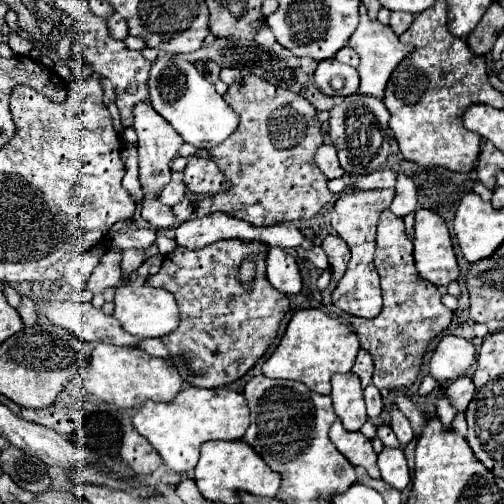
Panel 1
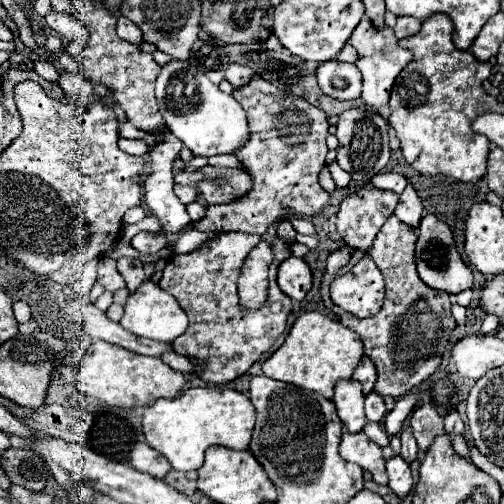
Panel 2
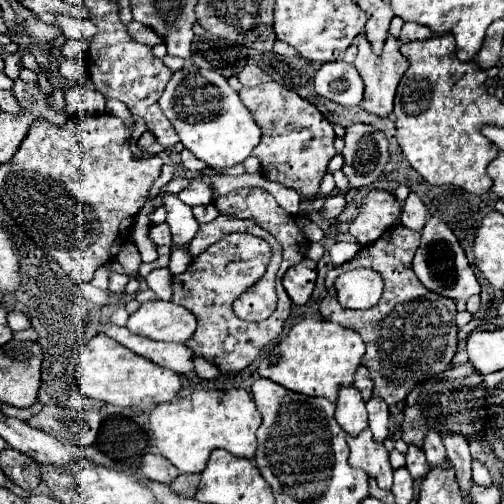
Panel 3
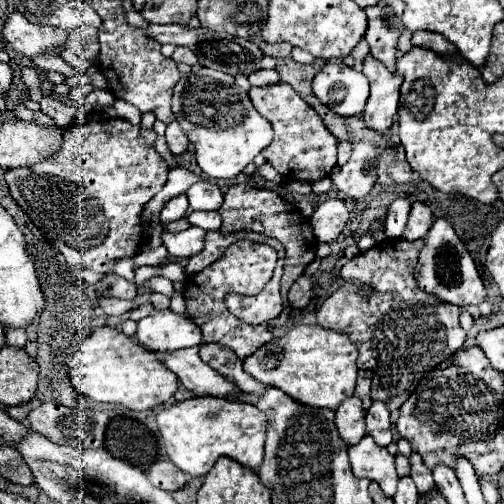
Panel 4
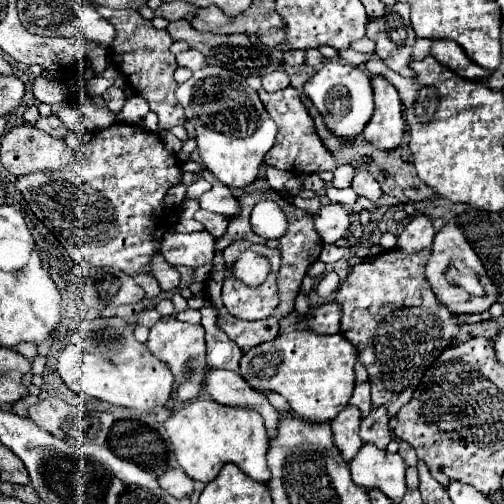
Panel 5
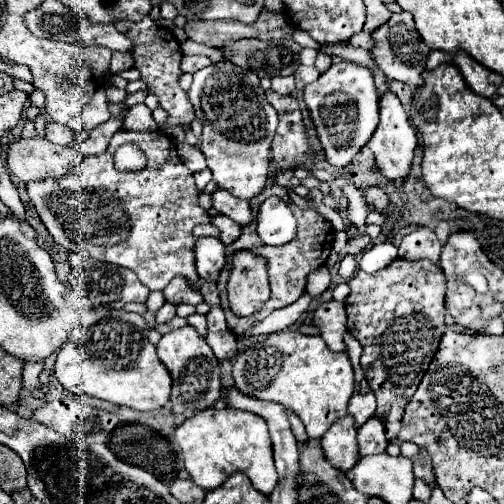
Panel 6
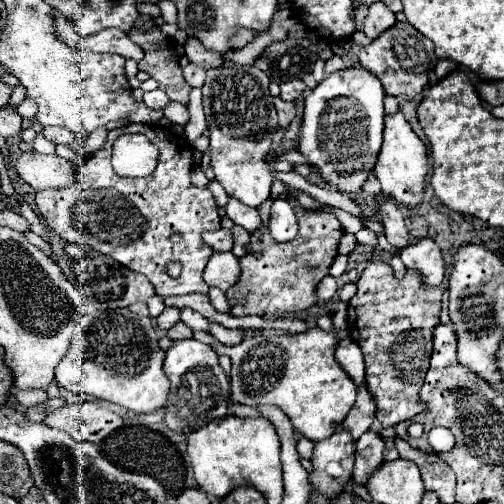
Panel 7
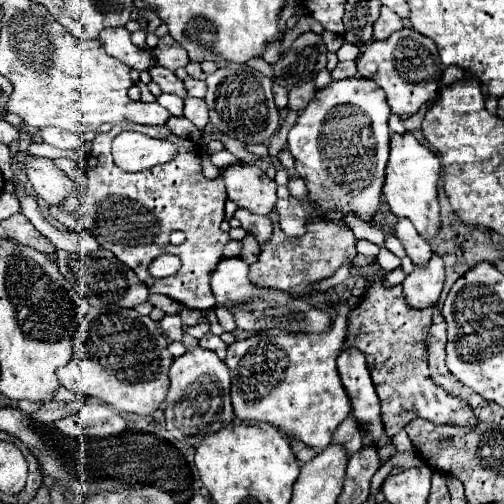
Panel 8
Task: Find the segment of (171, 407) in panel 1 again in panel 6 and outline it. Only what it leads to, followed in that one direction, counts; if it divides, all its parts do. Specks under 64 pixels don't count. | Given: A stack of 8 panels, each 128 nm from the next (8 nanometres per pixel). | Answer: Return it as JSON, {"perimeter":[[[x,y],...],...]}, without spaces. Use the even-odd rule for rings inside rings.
{"perimeter":[[[206,408],[176,426],[174,438],[182,448],[190,478],[204,490],[218,488],[236,470],[244,472],[260,492],[266,492],[266,496],[276,486],[278,476],[274,470],[268,426],[264,424],[264,418],[252,412],[234,408]]]}

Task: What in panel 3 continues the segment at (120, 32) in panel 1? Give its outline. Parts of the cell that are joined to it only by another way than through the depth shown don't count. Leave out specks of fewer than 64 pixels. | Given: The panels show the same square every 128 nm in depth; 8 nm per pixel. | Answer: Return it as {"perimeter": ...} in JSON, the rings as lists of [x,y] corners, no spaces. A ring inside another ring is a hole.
{"perimeter":[[[134,20],[128,24],[128,34],[140,42],[140,44],[148,44],[148,46],[154,46],[154,44],[160,44],[160,36],[156,36],[156,32],[152,32],[150,28],[144,28],[142,24],[136,24]]]}

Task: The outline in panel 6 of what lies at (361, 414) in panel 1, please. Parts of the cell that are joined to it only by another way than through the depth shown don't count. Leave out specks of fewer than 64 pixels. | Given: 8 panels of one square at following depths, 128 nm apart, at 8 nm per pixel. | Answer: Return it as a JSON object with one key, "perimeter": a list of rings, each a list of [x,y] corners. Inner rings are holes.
{"perimeter":[[[350,414],[338,418],[330,426],[330,430],[322,436],[320,442],[322,442],[324,454],[328,456],[328,462],[332,462],[332,466],[336,466],[344,472],[348,472],[360,458],[356,426],[354,426],[354,418]]]}

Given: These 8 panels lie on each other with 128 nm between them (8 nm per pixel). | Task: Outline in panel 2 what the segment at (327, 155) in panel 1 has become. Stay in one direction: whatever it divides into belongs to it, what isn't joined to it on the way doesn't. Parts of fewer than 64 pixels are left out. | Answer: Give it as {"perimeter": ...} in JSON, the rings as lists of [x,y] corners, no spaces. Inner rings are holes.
{"perimeter":[[[330,162],[328,164],[328,170],[330,170],[330,174],[332,174],[332,178],[334,178],[334,182],[338,184],[338,188],[342,188],[342,186],[346,186],[348,182],[350,182],[350,176],[348,176],[348,172],[344,172],[336,162]]]}

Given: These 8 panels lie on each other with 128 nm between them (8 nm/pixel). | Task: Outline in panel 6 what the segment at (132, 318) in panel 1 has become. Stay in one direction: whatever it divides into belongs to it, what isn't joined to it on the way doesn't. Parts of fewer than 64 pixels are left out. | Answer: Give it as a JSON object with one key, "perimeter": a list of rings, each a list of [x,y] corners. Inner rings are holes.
{"perimeter":[[[182,326],[172,332],[162,334],[160,342],[156,344],[158,358],[172,374],[172,412],[182,414],[184,418],[194,416],[198,410],[210,408],[218,402],[222,382],[220,382],[220,362],[216,360],[212,348],[206,340],[196,332],[194,326]]]}

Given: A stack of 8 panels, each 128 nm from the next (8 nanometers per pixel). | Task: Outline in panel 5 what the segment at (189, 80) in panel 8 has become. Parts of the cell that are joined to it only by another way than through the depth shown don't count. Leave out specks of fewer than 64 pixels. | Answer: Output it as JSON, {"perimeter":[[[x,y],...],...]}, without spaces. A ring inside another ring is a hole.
{"perimeter":[[[186,50],[186,52],[178,54],[176,60],[178,60],[180,66],[186,66],[190,70],[198,70],[198,68],[204,66],[204,56],[200,52],[196,52],[196,50]]]}

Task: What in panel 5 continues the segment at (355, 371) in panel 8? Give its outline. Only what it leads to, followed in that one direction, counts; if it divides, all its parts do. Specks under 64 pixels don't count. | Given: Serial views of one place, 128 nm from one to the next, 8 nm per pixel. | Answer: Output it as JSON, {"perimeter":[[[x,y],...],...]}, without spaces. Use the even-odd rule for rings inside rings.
{"perimeter":[[[328,302],[308,314],[308,326],[320,334],[336,334],[340,332],[340,308],[336,302]]]}

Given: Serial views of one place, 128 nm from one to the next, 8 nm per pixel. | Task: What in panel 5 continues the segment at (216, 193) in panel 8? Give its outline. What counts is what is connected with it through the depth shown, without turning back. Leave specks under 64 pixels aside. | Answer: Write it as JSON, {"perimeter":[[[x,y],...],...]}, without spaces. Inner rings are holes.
{"perimeter":[[[116,122],[80,146],[74,162],[64,170],[18,176],[16,188],[74,262],[118,268],[126,274],[148,270],[150,256],[160,252],[160,240],[170,230],[170,218],[173,215],[173,227],[178,220],[174,209],[164,208],[168,188],[178,184],[182,174],[176,156],[144,128]]]}

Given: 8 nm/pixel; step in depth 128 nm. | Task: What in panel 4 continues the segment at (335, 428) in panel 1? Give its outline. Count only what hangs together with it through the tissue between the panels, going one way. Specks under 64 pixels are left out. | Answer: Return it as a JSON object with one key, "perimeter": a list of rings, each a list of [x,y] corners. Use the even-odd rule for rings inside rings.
{"perimeter":[[[364,436],[358,444],[348,446],[352,472],[358,478],[368,478],[380,484],[386,496],[394,496],[398,474],[394,468],[394,456],[386,448],[378,446],[372,436]]]}

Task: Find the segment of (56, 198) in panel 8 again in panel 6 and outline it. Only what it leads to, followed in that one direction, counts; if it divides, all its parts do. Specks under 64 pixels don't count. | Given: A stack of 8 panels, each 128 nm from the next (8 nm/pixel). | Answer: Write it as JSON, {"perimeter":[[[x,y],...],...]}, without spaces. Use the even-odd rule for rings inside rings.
{"perimeter":[[[20,138],[10,144],[8,170],[22,182],[60,178],[78,164],[80,156],[72,146],[58,146],[46,138]]]}

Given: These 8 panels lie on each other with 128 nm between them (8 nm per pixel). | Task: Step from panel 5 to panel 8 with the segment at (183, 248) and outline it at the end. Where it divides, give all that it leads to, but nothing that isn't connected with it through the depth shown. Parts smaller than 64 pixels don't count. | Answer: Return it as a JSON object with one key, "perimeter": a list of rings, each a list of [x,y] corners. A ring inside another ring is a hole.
{"perimeter":[[[222,258],[220,264],[212,270],[210,274],[210,288],[216,296],[216,304],[226,306],[234,316],[236,316],[236,324],[240,330],[280,330],[280,332],[324,332],[330,326],[330,316],[314,306],[308,306],[302,298],[298,296],[290,296],[286,292],[278,292],[278,290],[258,290],[256,286],[250,284],[248,280],[248,264],[240,258]]]}

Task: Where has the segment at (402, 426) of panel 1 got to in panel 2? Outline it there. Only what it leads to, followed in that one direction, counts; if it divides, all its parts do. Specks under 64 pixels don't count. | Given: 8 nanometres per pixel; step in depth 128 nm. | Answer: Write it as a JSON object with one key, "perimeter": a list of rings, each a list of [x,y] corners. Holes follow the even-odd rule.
{"perimeter":[[[406,424],[400,432],[400,440],[402,440],[402,452],[400,456],[406,460],[406,462],[412,462],[418,454],[418,446],[416,446],[416,440],[412,436],[412,428]]]}

